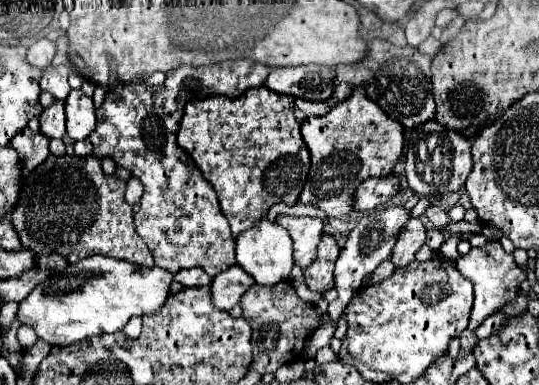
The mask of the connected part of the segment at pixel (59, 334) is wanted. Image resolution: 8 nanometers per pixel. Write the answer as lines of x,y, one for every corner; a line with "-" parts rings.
93,255
39,283
17,309
17,321
31,327
49,345
73,345
87,337
121,331
133,315
155,313
169,297
171,273
161,267
139,267
127,261

